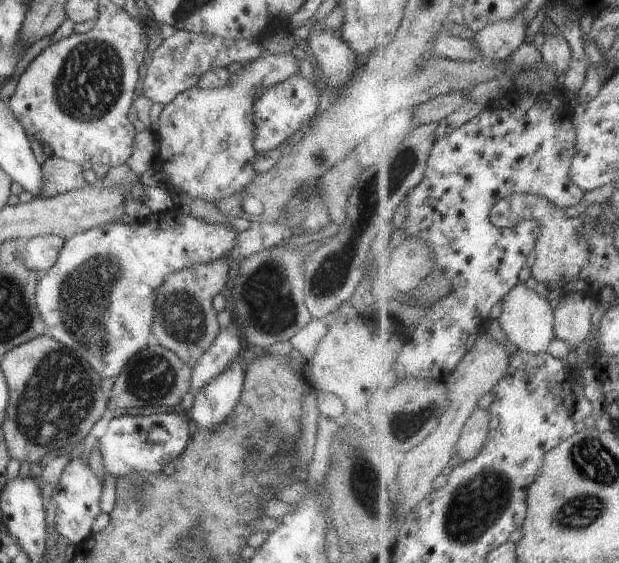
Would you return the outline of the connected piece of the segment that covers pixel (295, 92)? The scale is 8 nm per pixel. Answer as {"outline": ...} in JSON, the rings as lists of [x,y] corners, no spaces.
{"outline":[[[296,73],[283,81],[269,86],[252,105],[255,135],[252,146],[256,152],[281,148],[296,130],[305,130],[310,118],[316,112],[321,92],[317,83]]]}

